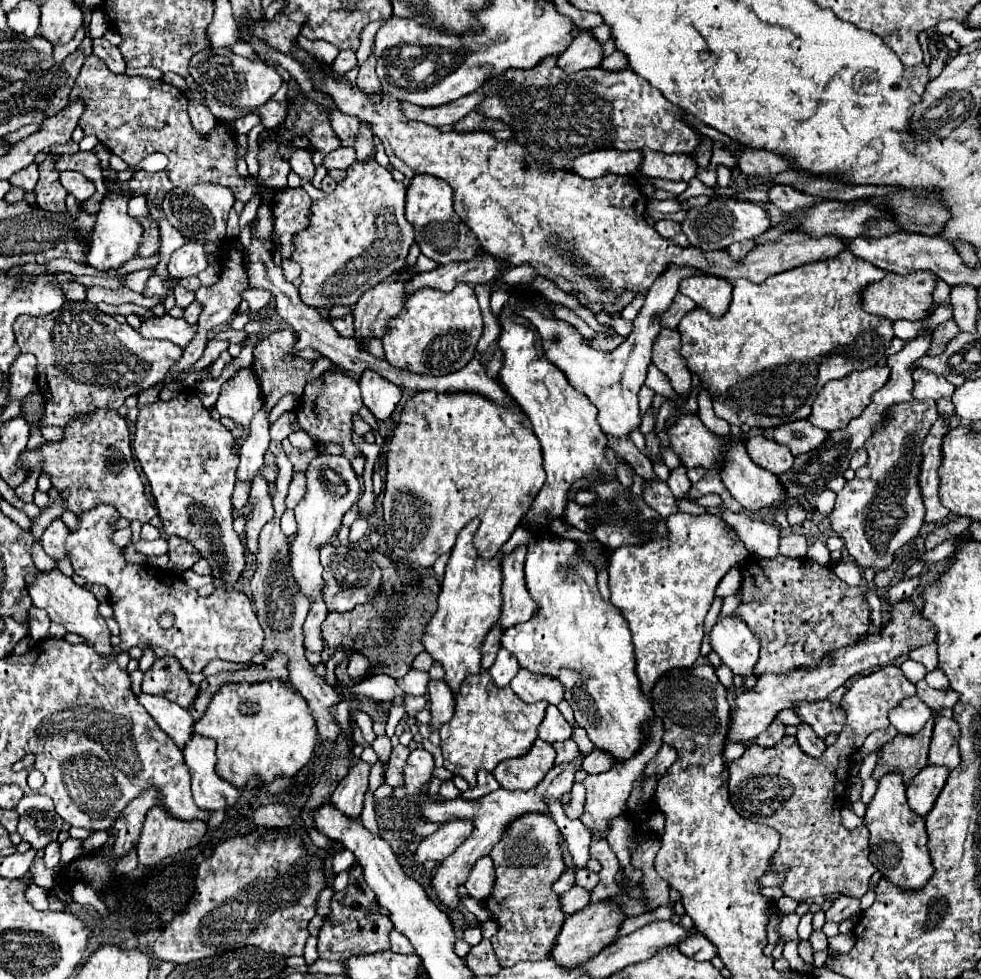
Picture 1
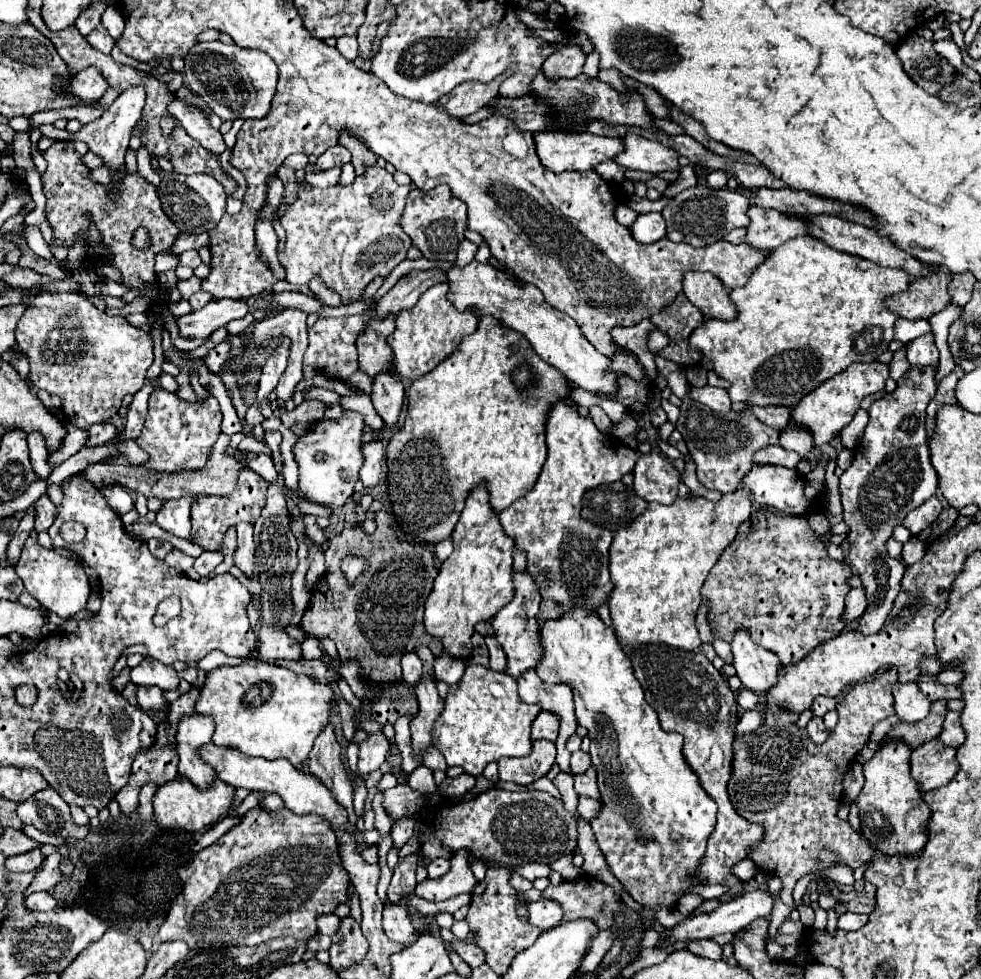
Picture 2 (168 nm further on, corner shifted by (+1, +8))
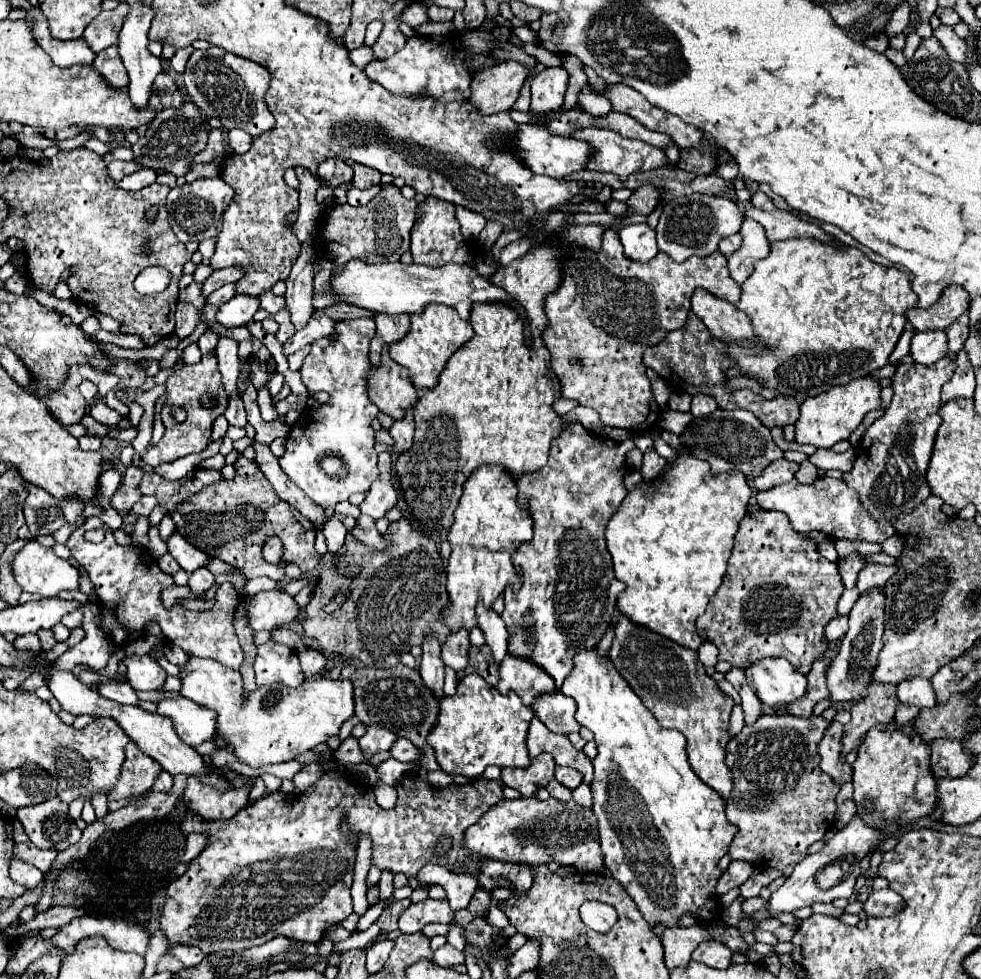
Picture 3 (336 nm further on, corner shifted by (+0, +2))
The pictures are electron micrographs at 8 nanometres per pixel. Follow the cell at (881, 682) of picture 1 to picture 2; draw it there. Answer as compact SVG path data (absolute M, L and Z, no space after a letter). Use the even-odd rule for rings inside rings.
M886 670L882 674L874 674L874 678L854 684L838 700L836 712L838 712L840 720L822 746L816 746L808 738L806 730L798 728L796 724L788 724L784 728L760 726L758 730L754 730L748 736L734 738L734 760L732 760L732 778L728 782L728 796L740 816L764 826L764 830L766 830L764 840L758 848L752 850L750 858L756 862L756 866L762 872L780 878L782 900L784 900L784 896L788 900L788 896L792 896L796 882L802 876L810 874L810 870L814 870L814 858L818 858L818 854L822 850L834 850L834 854L840 854L838 864L850 866L852 870L856 870L862 862L866 862L874 856L874 850L870 848L866 838L860 832L856 832L848 824L848 820L840 820L836 816L836 812L838 812L838 806L842 800L842 778L850 770L850 764L856 760L858 752L868 742L874 724L894 714L892 686L896 682L898 682L898 670Z

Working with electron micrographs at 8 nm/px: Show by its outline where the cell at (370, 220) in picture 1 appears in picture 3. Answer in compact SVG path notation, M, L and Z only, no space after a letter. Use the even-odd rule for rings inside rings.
M393 184L383 186L383 190L365 206L335 206L327 216L327 228L323 227L319 233L326 234L323 235L323 246L337 258L335 270L339 272L339 268L343 268L351 258L365 260L367 264L397 262L401 254L409 250L409 232L415 224L415 210L417 202L403 198L399 188Z

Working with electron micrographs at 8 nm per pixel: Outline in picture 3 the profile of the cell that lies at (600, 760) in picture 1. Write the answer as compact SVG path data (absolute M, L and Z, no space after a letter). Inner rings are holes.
M561 766L555 768L555 778L557 778L563 786L567 786L567 788L571 788L571 790L575 790L575 788L583 782L581 772L577 772L577 770L573 770L573 768L561 768Z

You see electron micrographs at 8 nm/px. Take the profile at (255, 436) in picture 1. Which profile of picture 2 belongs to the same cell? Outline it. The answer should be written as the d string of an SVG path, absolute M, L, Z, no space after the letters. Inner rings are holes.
M280 338L276 344L276 350L270 354L266 364L262 366L262 378L258 382L258 392L256 392L256 402L262 412L262 416L272 416L272 406L268 402L268 396L274 392L282 372L286 370L286 360L288 360L288 338Z

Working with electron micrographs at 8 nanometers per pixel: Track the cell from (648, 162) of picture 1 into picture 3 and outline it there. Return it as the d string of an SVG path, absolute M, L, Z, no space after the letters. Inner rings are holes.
M581 128L581 130L575 130L571 134L571 138L583 140L583 142L587 142L593 148L591 158L587 160L587 168L589 170L611 172L611 174L619 176L619 180L625 180L633 172L645 172L645 170L667 166L667 156L665 156L665 152L661 148L655 148L655 146L651 146L647 142L641 142L641 140L623 138L621 134L617 134L613 130L605 130L605 128Z

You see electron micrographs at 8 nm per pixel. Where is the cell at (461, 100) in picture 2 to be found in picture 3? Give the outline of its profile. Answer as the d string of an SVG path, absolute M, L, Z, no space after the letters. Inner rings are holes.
M501 62L493 68L479 70L471 80L471 102L479 106L483 114L507 112L531 76L529 66L521 62Z

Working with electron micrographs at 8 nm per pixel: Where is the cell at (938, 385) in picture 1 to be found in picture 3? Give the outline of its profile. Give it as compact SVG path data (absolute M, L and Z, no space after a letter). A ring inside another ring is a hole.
M941 330L917 332L911 340L911 356L919 364L935 364L947 354L947 336Z

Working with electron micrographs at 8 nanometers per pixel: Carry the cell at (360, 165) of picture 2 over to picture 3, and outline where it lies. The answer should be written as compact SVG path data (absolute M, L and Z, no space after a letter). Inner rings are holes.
M347 160L347 164L353 168L355 176L353 176L353 186L359 188L359 190L365 190L365 188L371 188L371 186L377 186L379 180L381 180L381 174L377 170L371 170L363 164L357 164L357 162L351 162Z

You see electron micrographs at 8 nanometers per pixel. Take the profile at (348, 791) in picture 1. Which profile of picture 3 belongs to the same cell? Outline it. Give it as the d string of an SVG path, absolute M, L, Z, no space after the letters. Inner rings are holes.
M369 726L367 732L365 732L365 736L359 738L359 746L363 750L363 756L369 758L375 752L389 750L395 740L397 740L395 732L391 732L387 728L379 728L379 726Z

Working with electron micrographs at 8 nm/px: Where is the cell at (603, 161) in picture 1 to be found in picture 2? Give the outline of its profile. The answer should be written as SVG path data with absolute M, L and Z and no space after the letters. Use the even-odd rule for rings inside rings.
M538 132L534 136L534 140L536 140L536 152L540 156L540 162L546 168L550 168L552 172L564 172L564 170L586 172L586 170L592 170L606 160L614 160L624 150L622 138L606 138L606 136L590 134L590 132L578 132L578 134Z

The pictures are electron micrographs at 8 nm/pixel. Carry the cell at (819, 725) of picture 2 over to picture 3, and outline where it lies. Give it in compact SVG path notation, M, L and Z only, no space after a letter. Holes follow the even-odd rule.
M831 722L819 744L821 770L831 778L835 778L837 786L851 782L851 766L845 762L845 756L841 752L843 748L841 738L843 738L843 726L839 722Z

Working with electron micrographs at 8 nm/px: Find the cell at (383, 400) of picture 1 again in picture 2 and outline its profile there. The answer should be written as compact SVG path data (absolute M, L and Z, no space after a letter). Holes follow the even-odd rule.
M388 372L376 374L372 380L372 404L376 412L382 416L382 420L388 426L394 426L400 414L400 408L404 404L404 386L398 376L392 376Z

